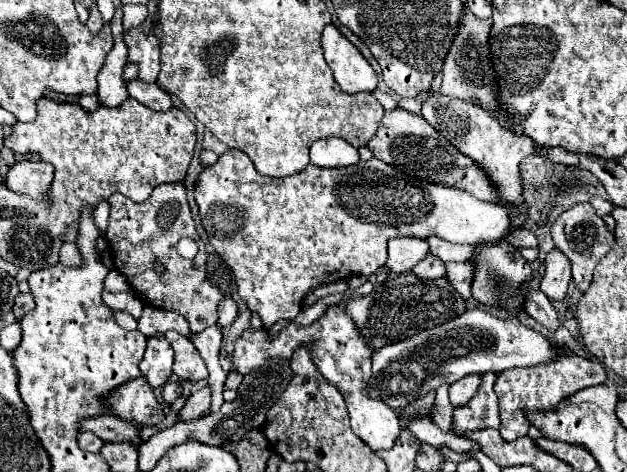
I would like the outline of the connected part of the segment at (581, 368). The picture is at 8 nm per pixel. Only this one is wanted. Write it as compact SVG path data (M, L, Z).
M568 346L566 352L570 352L570 356L562 356L562 360L554 360L554 364L538 364L532 368L510 368L496 376L494 392L500 402L500 420L502 420L500 436L504 440L516 440L528 434L530 428L530 422L526 420L528 408L554 410L556 404L566 400L570 394L606 382L606 370L600 362L584 360L582 356L576 356Z

